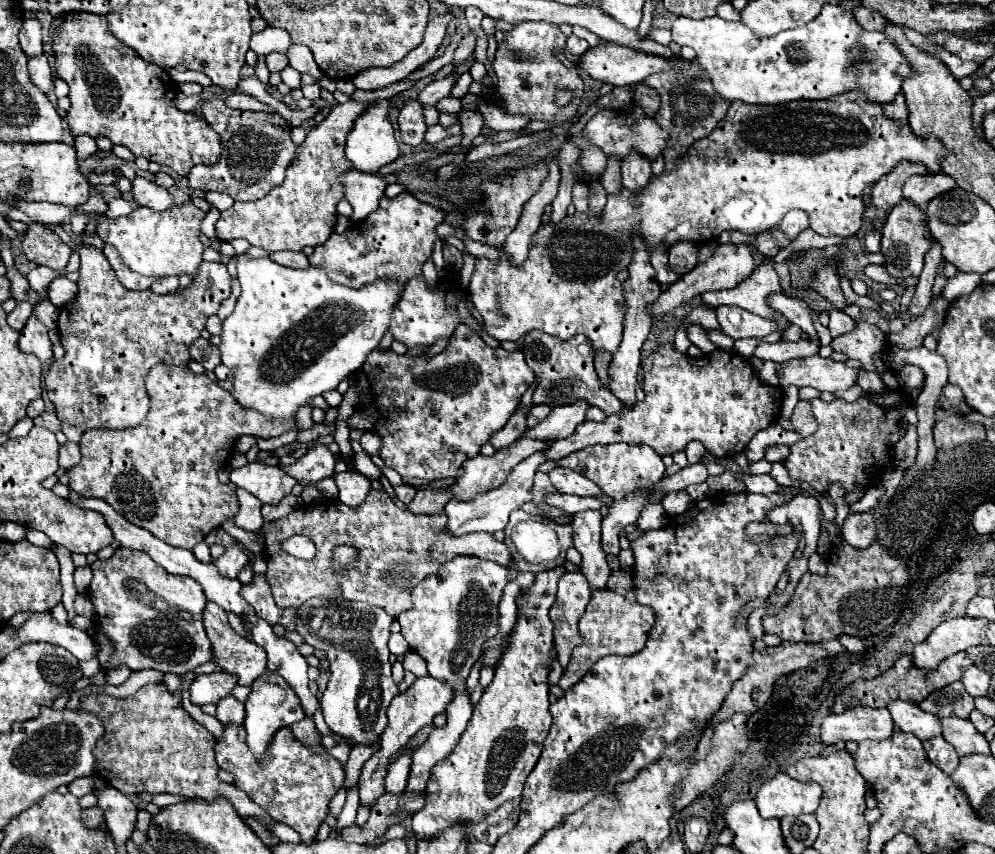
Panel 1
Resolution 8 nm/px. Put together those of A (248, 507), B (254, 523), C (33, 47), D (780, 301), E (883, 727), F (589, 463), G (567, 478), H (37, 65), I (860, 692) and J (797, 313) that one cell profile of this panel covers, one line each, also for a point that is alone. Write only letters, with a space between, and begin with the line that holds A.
A B
C
D J
E
F
G
H
I

